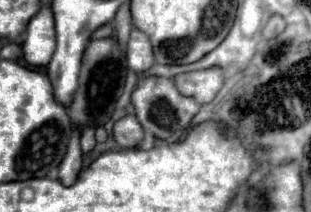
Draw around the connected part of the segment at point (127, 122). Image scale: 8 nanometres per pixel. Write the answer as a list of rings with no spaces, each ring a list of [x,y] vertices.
[[[134,114],[116,120],[112,136],[120,148],[138,148],[144,142],[144,130]]]

